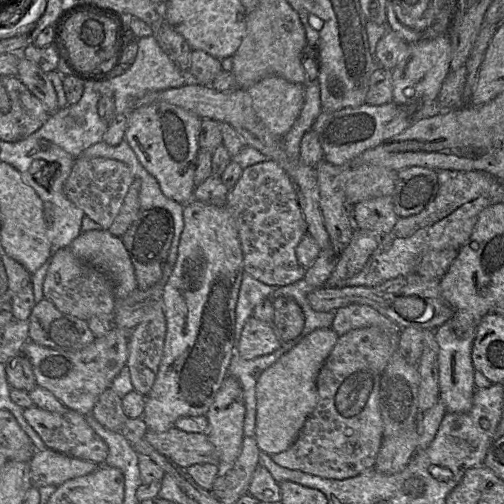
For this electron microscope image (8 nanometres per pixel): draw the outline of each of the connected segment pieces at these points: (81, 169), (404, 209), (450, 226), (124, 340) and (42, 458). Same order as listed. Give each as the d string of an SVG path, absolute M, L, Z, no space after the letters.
M76 157L72 170L63 185L66 197L86 216L108 230L114 222L134 178L127 165L107 158Z
M411 166L396 172L392 193L393 210L398 217L421 212L435 197L438 189L437 171Z
M480 196L436 222L425 237L427 250L459 250L469 240L479 213L490 205L489 198Z
M113 326L104 336L79 351L58 351L28 341L22 353L30 360L36 385L52 392L63 405L83 415L92 412L99 396L127 364L131 331Z
M53 450L36 451L30 461L30 476L33 487L53 485L87 475L99 465L94 462L74 458Z

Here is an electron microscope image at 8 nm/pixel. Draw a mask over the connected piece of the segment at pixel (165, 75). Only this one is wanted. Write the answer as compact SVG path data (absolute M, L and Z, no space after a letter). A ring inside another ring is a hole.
M154 36L142 37L136 40L137 54L132 65L123 74L107 79L107 86L114 86L115 115L127 114L134 108L134 100L141 98L147 92L178 88L190 79L186 72L182 72L170 60L165 51L160 47Z

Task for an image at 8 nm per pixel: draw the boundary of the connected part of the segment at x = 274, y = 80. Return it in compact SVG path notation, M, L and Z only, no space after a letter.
M270 75L247 89L256 115L276 136L285 135L296 120L304 99L304 86Z

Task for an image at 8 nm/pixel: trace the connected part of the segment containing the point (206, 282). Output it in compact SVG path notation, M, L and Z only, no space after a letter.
M192 199L183 207L183 221L176 263L160 295L166 319L166 337L161 363L146 396L143 415L148 430L154 432L169 430L180 417L206 415L228 375L235 351L235 310L244 273L243 253L235 220L226 206Z

